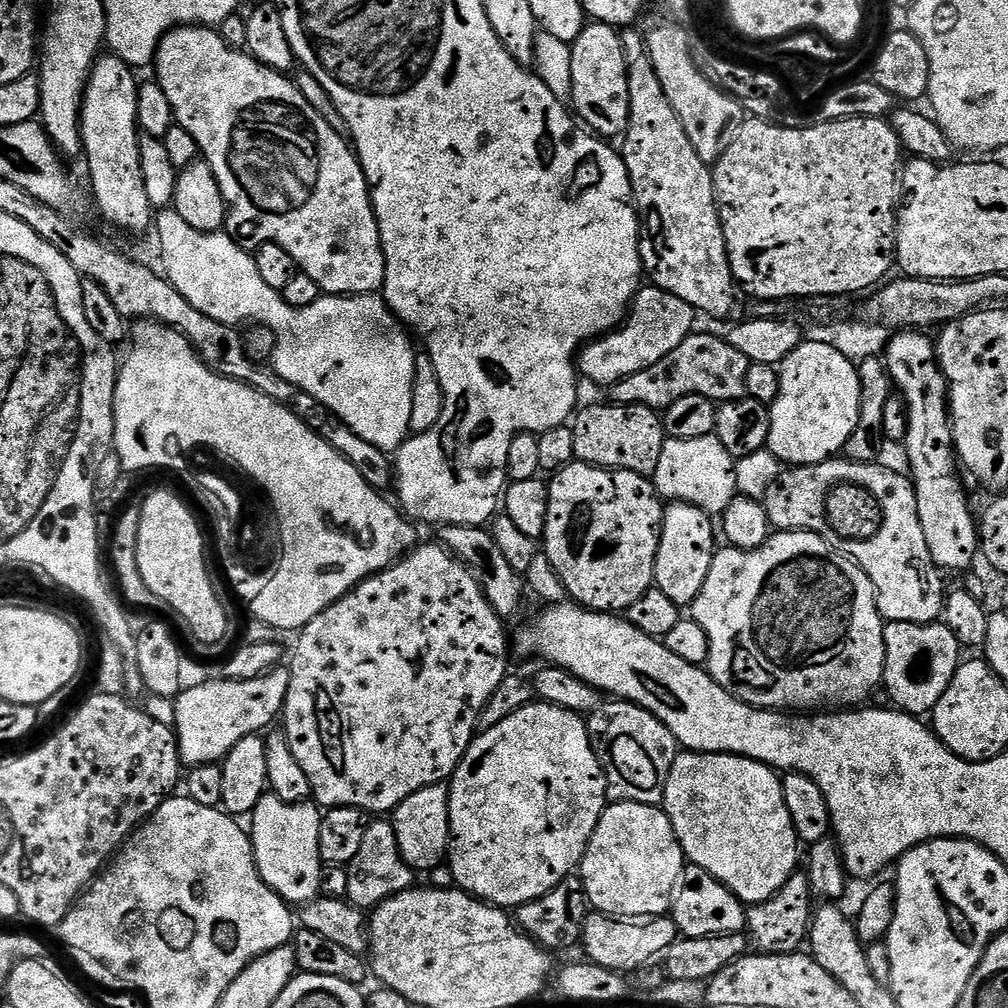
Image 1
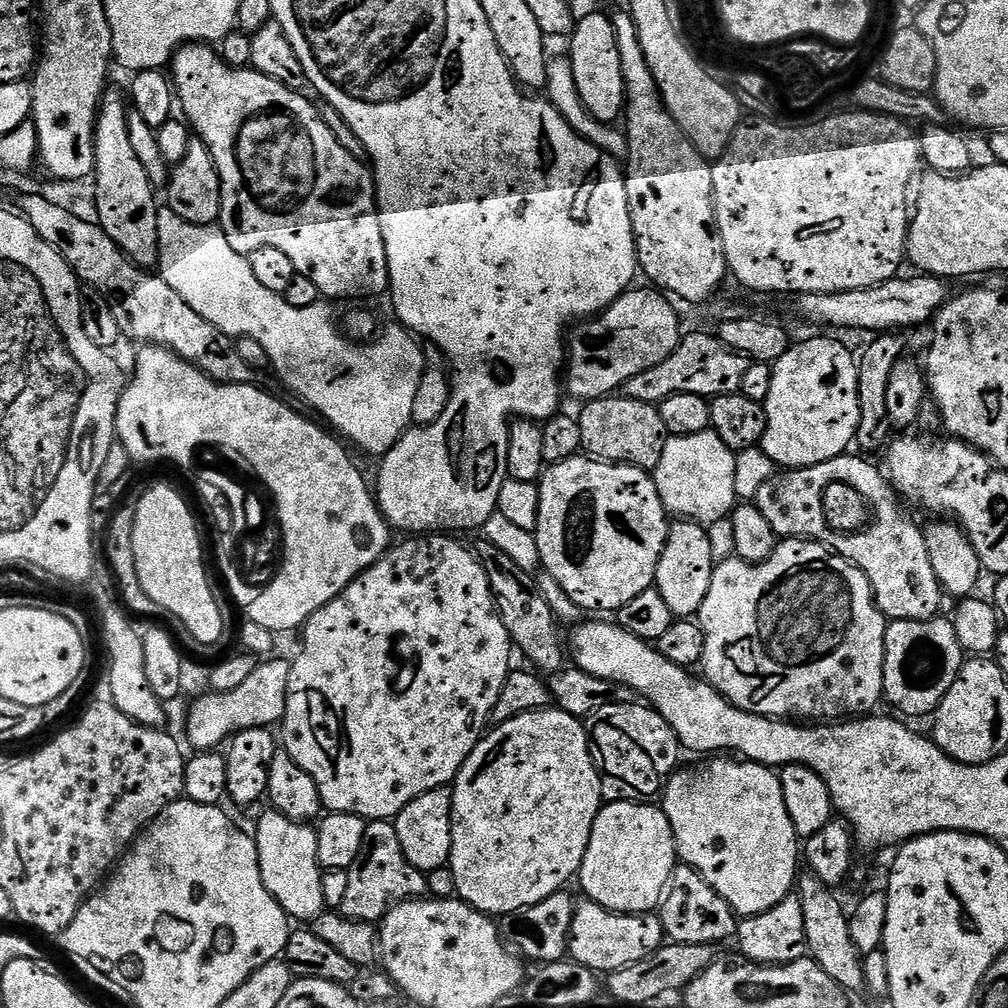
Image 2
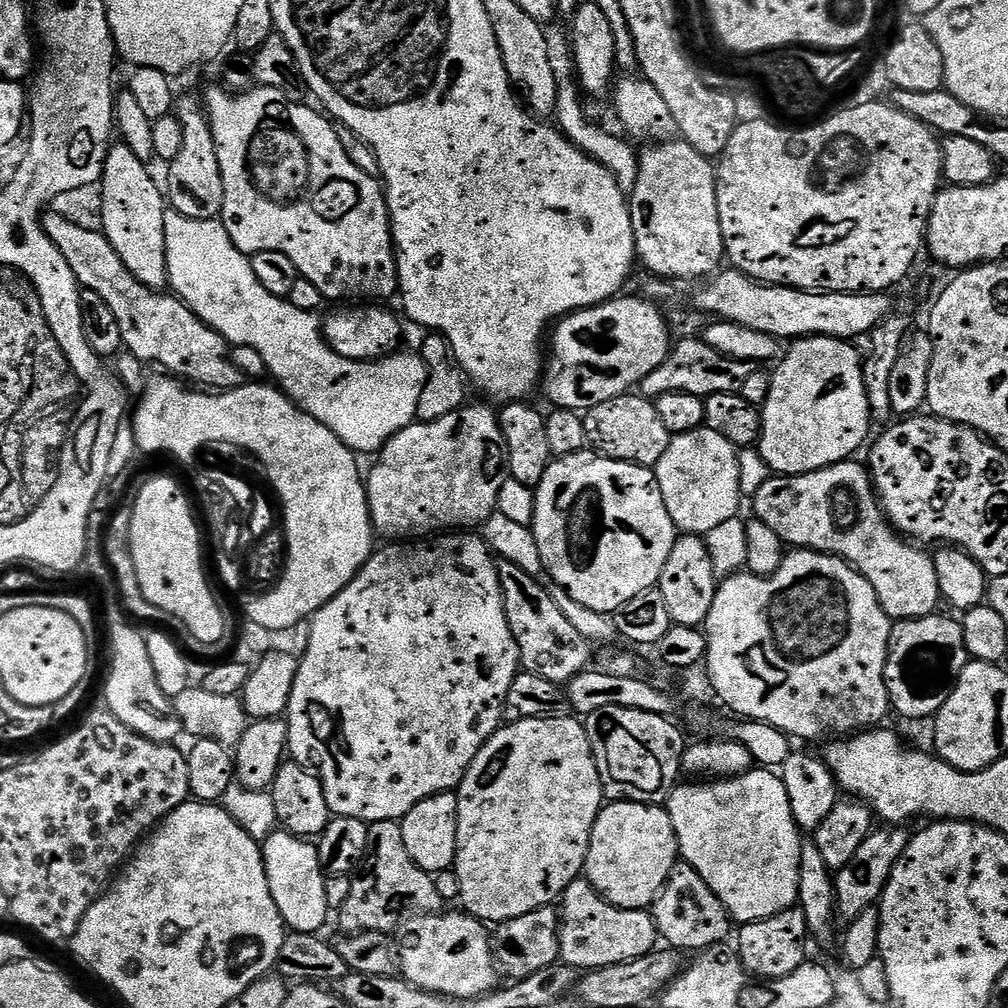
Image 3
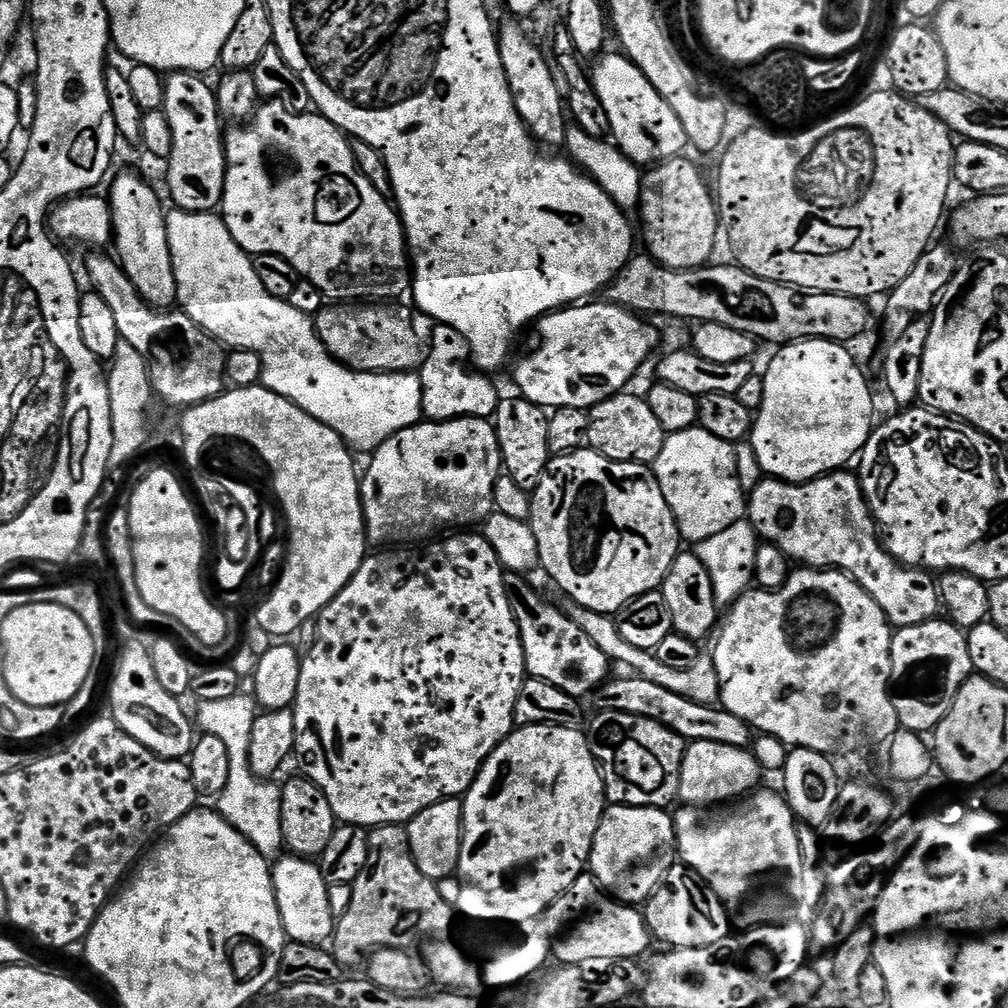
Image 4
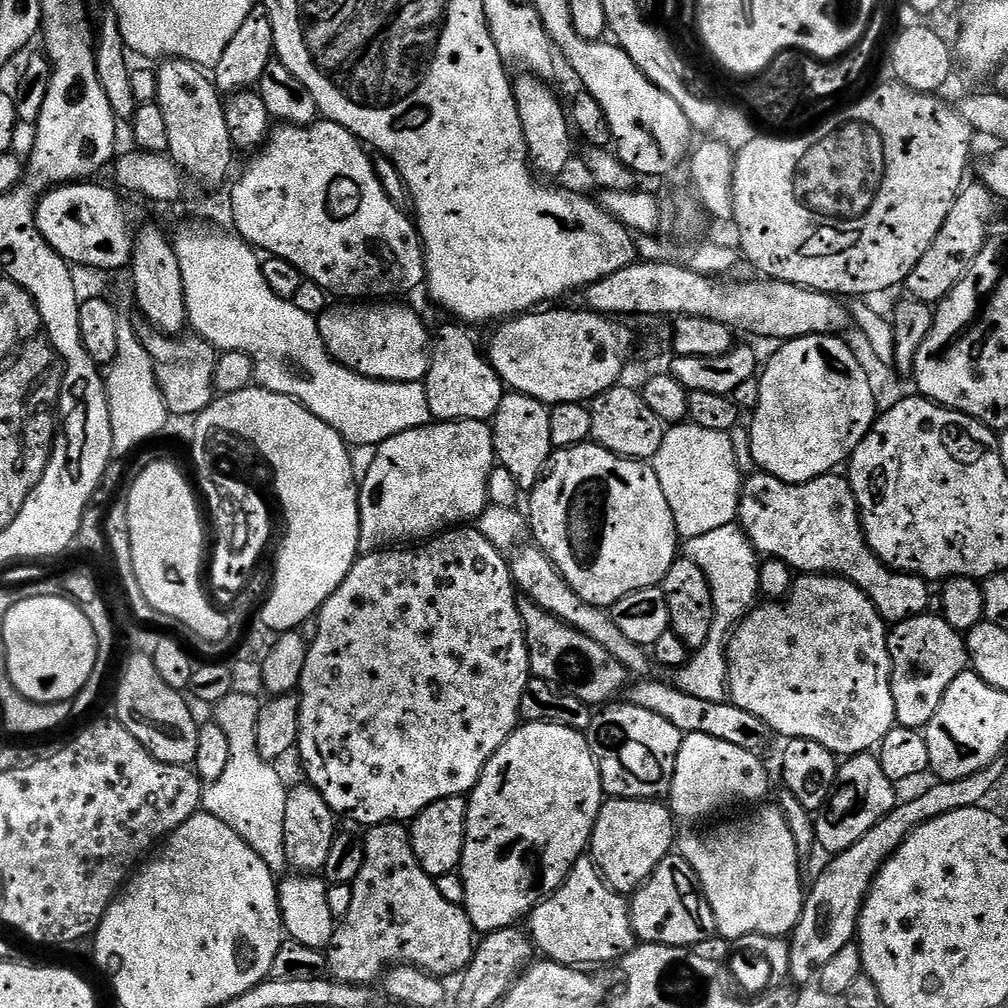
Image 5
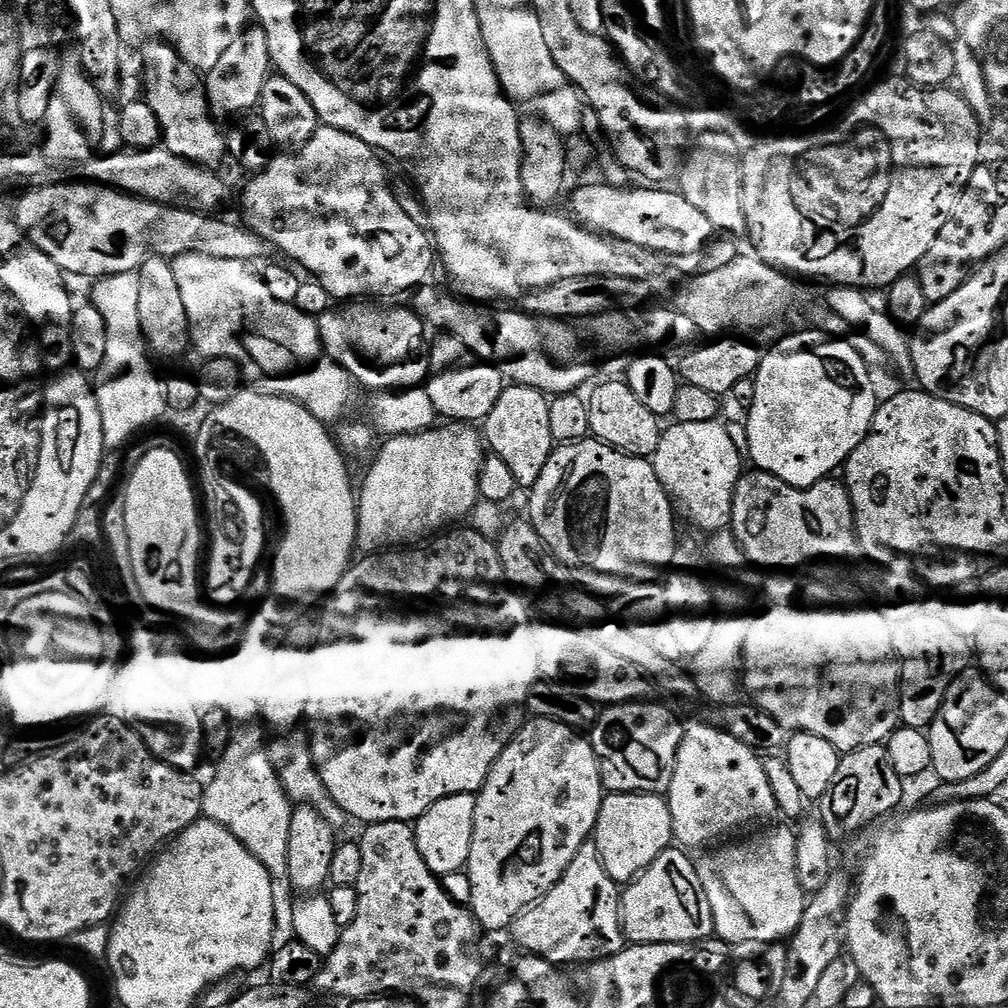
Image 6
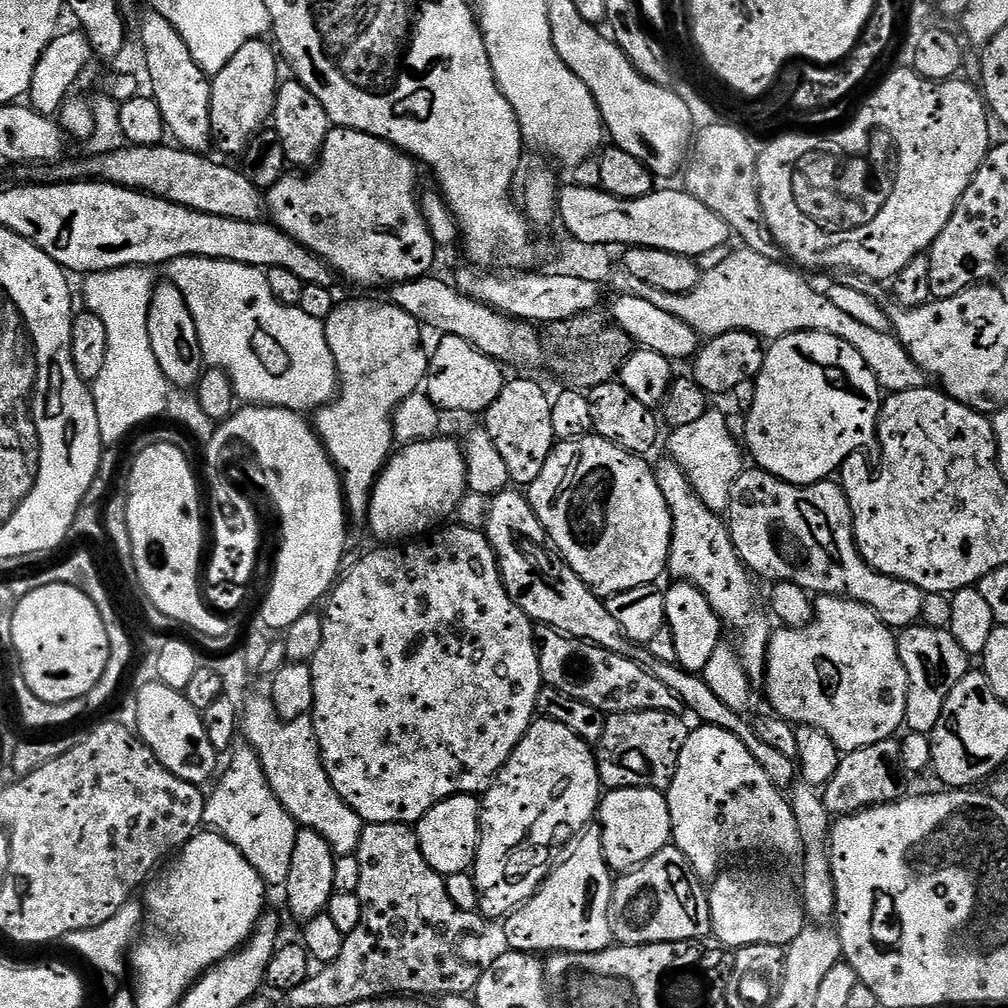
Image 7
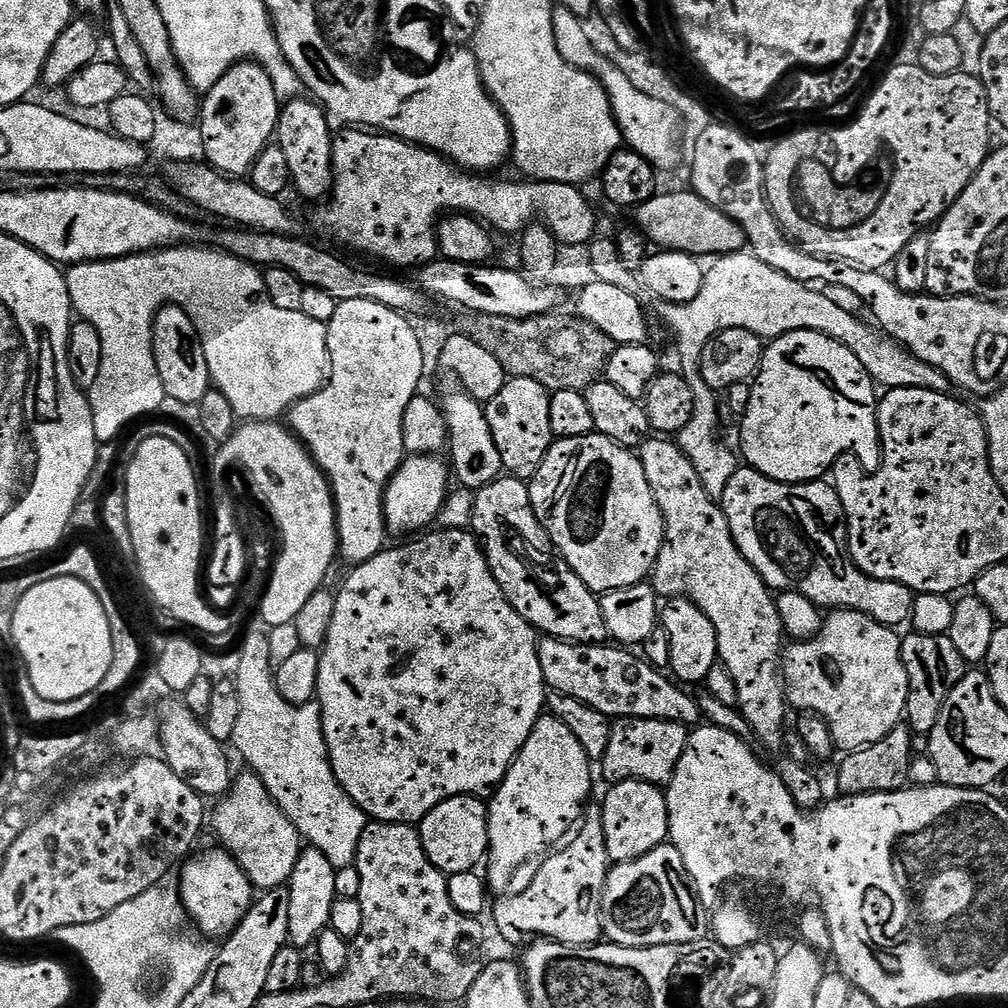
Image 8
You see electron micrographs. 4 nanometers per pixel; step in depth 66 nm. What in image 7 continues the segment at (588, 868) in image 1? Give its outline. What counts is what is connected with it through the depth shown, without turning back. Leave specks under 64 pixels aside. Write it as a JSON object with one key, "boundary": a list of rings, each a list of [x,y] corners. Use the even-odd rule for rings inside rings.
{"boundary":[[[614,788],[605,791],[598,809],[598,827],[608,867],[616,874],[631,872],[654,858],[658,850],[669,847],[672,823],[667,795],[657,788]]]}

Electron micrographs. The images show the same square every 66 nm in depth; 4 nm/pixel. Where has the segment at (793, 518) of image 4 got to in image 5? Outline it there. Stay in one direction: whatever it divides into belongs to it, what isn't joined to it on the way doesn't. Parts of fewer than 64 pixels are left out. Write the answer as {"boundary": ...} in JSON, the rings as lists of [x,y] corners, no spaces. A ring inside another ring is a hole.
{"boundary":[[[763,470],[755,474],[757,476],[748,476],[740,489],[738,523],[761,557],[780,560],[800,574],[835,574],[852,581],[868,595],[885,622],[909,620],[915,616],[923,616],[929,611],[929,581],[907,572],[895,571],[872,553],[872,547],[864,537],[864,526],[860,518],[860,508],[856,504],[856,495],[843,475],[829,474],[814,478],[805,484],[787,484],[769,476]]]}

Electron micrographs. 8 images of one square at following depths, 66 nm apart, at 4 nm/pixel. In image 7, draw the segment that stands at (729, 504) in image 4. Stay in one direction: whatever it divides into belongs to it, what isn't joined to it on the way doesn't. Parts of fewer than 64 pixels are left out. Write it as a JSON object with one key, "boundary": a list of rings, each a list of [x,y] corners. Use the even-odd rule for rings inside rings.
{"boundary":[[[710,408],[698,421],[675,428],[669,435],[669,459],[681,466],[692,488],[711,512],[725,513],[730,490],[744,471],[740,448],[730,434],[725,416],[716,408]]]}

